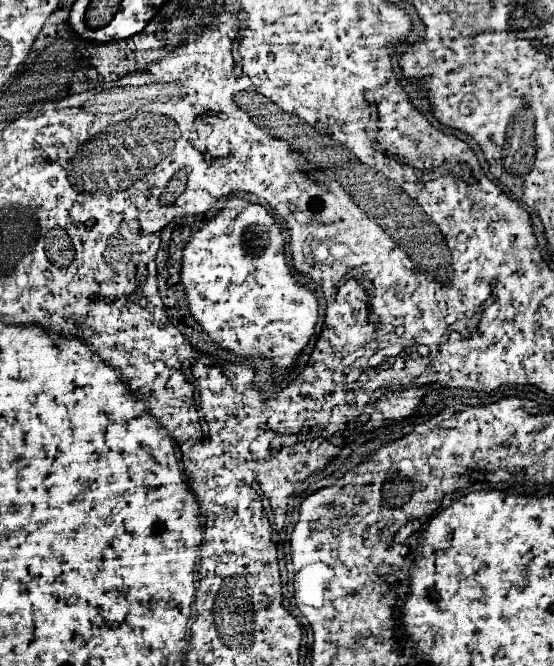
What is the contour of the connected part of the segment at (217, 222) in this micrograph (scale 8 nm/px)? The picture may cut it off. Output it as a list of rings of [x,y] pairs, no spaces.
[[[229,197],[217,215],[187,239],[181,257],[181,285],[185,287],[189,313],[201,325],[203,333],[207,333],[217,347],[233,351],[239,357],[273,359],[273,379],[283,379],[297,365],[319,319],[317,295],[297,283],[287,265],[283,247],[283,227],[263,205]]]

